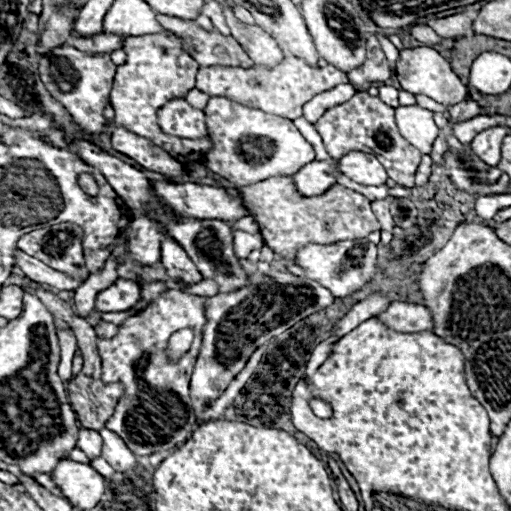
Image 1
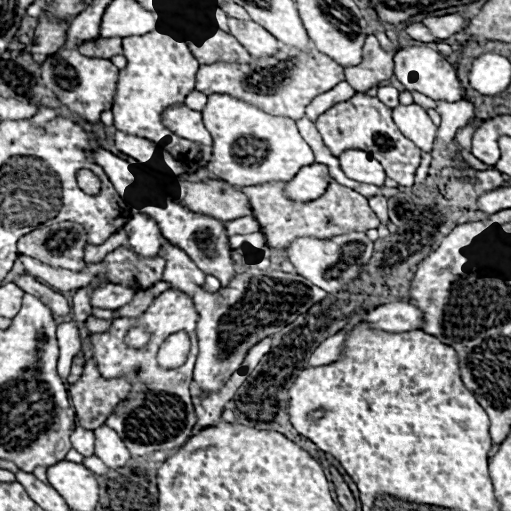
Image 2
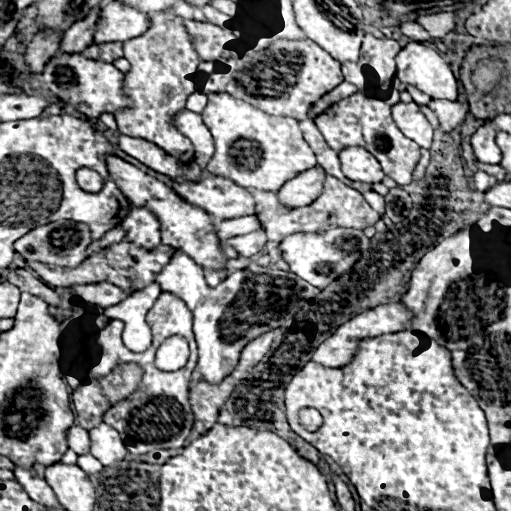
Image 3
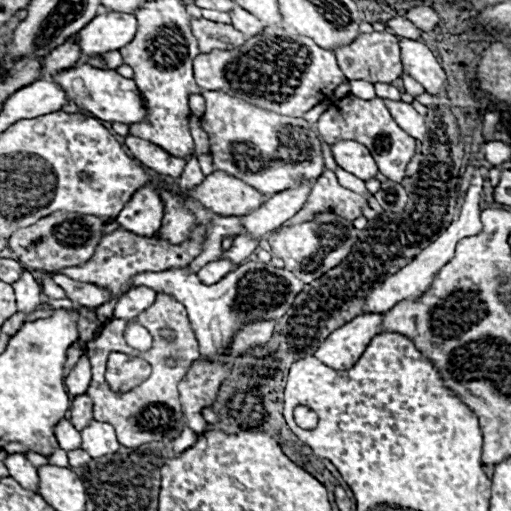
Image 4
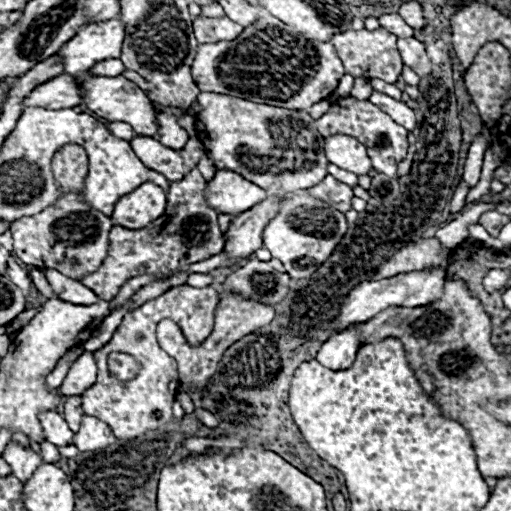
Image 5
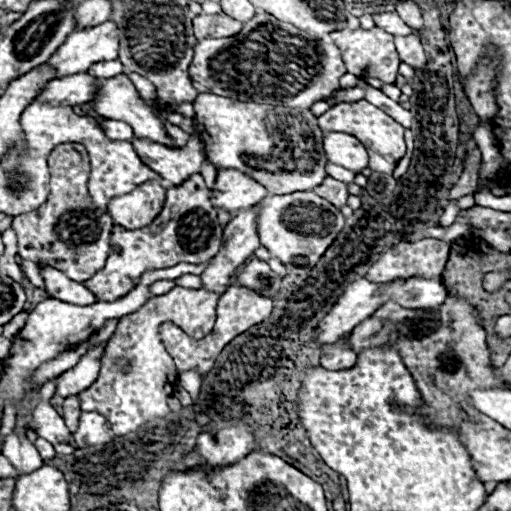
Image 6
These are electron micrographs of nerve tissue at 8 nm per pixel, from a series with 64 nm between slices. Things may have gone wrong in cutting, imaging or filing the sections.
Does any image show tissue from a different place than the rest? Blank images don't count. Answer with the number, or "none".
none

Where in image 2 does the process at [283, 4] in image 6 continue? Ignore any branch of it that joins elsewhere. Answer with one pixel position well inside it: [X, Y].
[347, 51]

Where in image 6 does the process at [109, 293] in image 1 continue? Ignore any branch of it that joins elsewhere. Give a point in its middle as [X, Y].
[59, 287]

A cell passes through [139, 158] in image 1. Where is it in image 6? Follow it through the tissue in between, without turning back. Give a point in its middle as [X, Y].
[175, 165]

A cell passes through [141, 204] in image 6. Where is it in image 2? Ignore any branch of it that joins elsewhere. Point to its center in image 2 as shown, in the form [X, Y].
[144, 236]

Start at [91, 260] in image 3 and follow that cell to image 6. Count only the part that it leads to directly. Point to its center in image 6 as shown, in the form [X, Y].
[189, 231]

